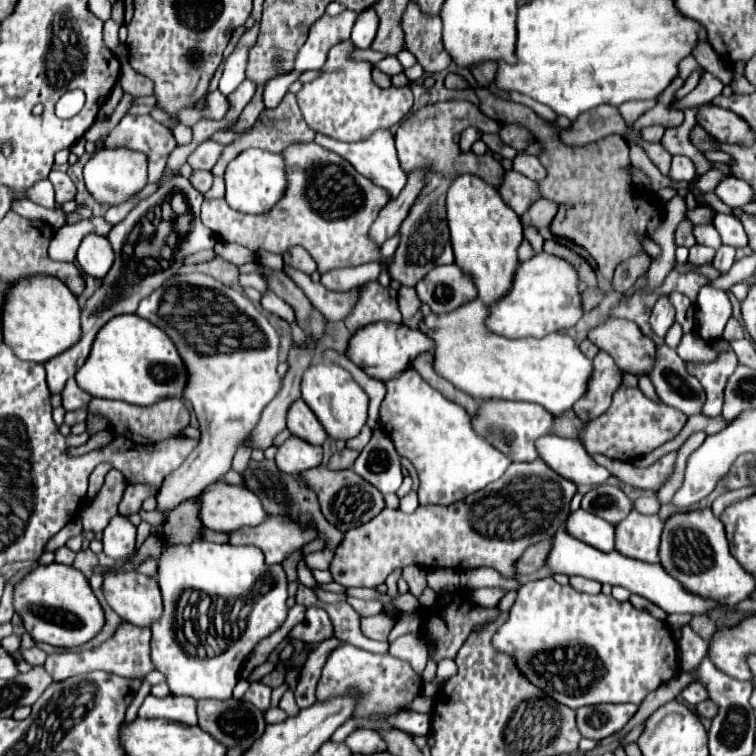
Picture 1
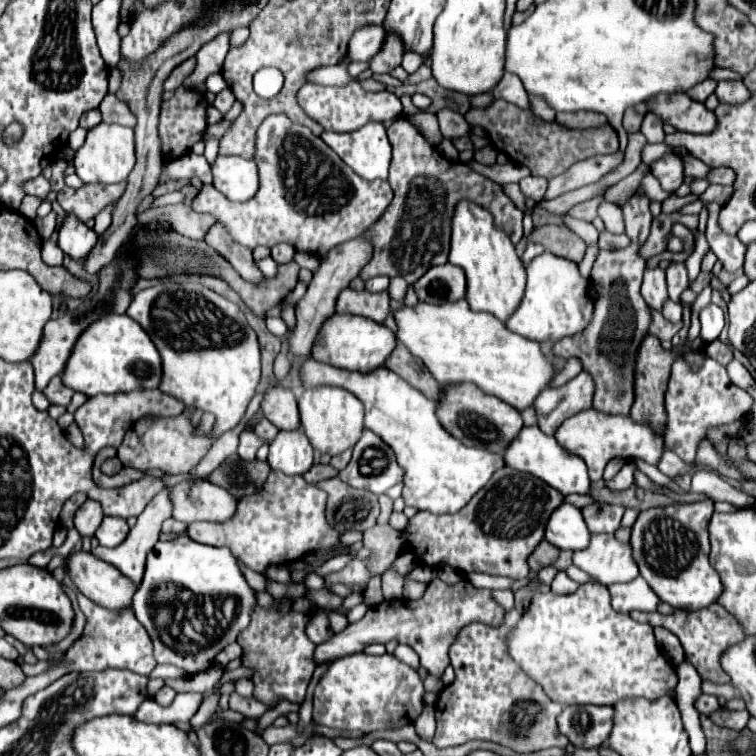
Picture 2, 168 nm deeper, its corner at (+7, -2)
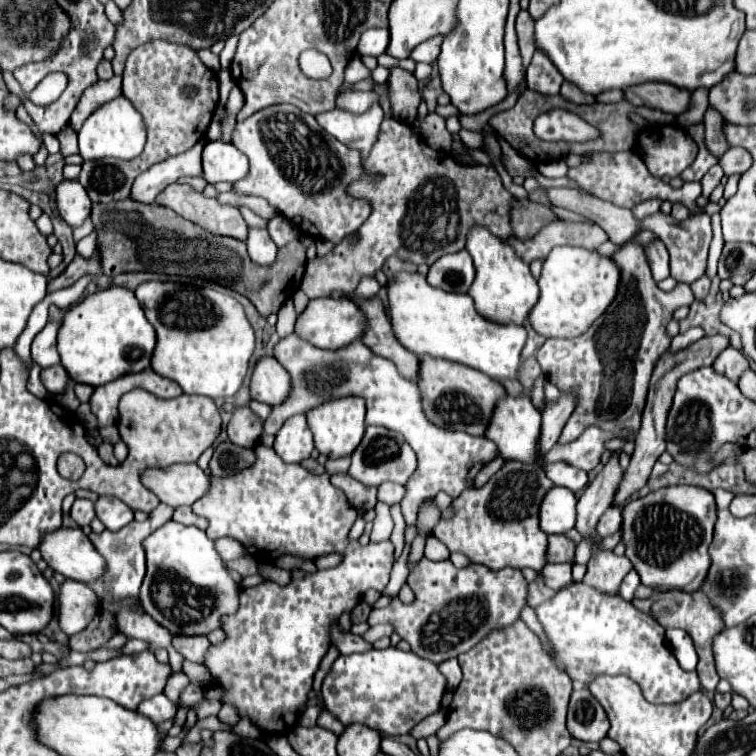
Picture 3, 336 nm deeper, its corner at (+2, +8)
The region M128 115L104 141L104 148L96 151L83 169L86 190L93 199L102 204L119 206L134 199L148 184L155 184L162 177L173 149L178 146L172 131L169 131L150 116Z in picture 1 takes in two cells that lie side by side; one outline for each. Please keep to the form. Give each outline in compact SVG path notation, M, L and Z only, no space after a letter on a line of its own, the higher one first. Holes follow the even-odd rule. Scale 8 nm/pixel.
M128 115L104 141L104 146L127 147L146 154L148 165L147 185L155 184L162 177L173 149L178 146L169 131L150 116Z
M104 146L96 151L83 169L86 190L93 199L102 204L119 206L134 199L134 195L147 185L149 160L141 151L127 147Z

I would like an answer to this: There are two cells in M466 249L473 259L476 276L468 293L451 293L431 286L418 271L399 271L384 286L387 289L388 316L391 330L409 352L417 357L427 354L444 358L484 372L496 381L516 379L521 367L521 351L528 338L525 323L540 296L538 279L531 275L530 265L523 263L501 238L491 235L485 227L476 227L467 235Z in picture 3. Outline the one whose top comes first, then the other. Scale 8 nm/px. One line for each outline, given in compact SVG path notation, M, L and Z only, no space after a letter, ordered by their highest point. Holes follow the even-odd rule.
M476 227L470 230L467 235L466 249L473 259L476 276L468 291L473 298L475 311L486 320L501 325L525 325L528 321L531 310L535 307L540 296L538 279L531 275L530 265L523 263L519 256L514 255L514 250L504 244L501 238L491 235L485 227Z
M399 271L384 286L387 289L391 330L409 352L444 358L484 372L496 381L516 379L521 367L521 351L528 338L524 325L501 325L486 320L475 311L469 293L451 293L431 286L418 271Z

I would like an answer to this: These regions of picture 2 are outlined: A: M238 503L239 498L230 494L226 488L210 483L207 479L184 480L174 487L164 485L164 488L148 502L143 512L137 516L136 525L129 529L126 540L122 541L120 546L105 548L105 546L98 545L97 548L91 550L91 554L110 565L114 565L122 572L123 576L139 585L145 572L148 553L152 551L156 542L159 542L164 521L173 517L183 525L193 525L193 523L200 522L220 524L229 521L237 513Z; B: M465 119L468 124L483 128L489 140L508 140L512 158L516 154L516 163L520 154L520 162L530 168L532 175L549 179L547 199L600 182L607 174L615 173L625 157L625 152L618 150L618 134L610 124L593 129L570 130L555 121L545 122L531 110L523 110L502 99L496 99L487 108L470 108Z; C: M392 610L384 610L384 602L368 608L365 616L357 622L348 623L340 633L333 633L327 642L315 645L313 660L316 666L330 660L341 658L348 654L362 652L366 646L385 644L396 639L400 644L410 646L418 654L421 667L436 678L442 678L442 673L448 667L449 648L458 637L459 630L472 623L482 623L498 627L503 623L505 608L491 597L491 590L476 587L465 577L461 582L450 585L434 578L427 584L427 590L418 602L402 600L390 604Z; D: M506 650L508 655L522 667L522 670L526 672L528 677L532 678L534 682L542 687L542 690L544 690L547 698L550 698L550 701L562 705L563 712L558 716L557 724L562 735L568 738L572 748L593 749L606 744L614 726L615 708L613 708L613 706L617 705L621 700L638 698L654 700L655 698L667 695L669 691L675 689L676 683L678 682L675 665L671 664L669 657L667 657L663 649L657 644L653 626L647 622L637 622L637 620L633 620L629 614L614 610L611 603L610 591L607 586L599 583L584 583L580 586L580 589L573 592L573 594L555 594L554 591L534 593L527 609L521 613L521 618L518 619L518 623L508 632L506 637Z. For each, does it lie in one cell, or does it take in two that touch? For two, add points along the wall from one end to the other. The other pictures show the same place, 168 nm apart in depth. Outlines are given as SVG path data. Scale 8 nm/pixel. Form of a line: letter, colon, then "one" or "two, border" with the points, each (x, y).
A: two, border (173, 487), (170, 493), (173, 504), (172, 516)
B: two, border (618, 150), (578, 160), (557, 176), (549, 179)
C: one
D: two, border (612, 706), (574, 704), (563, 707)

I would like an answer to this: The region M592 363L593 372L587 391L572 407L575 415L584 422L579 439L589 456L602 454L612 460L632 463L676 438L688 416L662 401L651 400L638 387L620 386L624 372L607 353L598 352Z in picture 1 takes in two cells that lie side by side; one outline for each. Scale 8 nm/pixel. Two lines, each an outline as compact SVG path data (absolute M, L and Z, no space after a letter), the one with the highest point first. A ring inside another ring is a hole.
M598 352L592 360L593 372L585 394L572 407L575 415L584 423L594 420L607 412L612 397L621 385L624 372L617 367L616 360L605 352Z
M620 386L613 394L612 404L602 416L584 423L579 439L589 456L602 454L617 461L632 461L649 454L669 441L672 441L687 423L688 416L676 408L655 402L648 398L638 387Z

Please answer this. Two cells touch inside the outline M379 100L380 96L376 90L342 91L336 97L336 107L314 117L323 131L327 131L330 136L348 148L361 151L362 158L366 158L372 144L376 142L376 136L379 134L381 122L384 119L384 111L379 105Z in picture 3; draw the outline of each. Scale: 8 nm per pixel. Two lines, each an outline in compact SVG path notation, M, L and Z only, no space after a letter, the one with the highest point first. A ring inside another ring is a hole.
M342 91L336 97L336 107L356 114L365 112L371 103L380 101L380 96L374 91Z
M374 102L365 112L359 114L333 107L314 117L323 131L327 131L348 148L361 151L362 158L366 158L379 134L384 119L383 112L379 103Z

